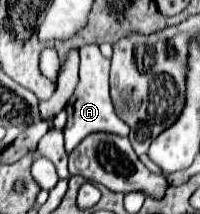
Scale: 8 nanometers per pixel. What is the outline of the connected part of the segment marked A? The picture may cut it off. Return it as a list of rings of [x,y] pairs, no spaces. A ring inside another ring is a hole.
[[[86,45],[80,49],[80,81],[72,99],[68,101],[68,121],[64,127],[64,147],[70,155],[80,141],[92,133],[116,133],[120,137],[128,135],[128,125],[114,113],[110,93],[108,93],[108,73],[110,61],[102,57],[98,45]]]

